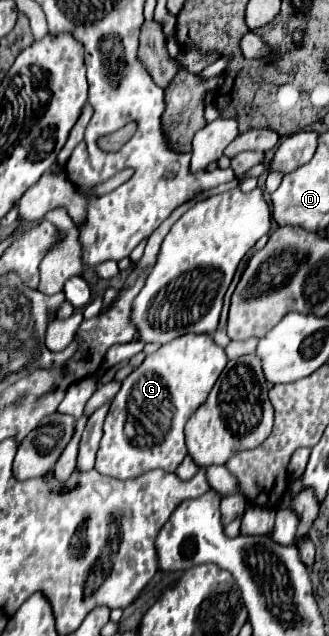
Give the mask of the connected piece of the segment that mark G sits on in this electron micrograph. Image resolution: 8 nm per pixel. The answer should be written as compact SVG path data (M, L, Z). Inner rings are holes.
M188 333L188 337L176 337L176 341L170 341L168 345L160 345L160 349L158 349L156 353L148 355L148 357L142 361L142 365L136 367L136 369L122 381L120 391L118 391L116 397L112 399L108 417L106 417L106 421L104 421L104 435L102 435L102 441L100 441L98 455L96 455L96 469L98 469L102 475L110 475L110 477L116 477L116 479L132 479L132 477L142 475L142 473L146 473L146 471L150 471L150 469L156 469L156 467L160 467L160 469L164 469L164 471L176 471L176 467L182 463L182 459L184 459L186 453L188 453L188 449L186 449L186 445L184 445L184 425L186 425L188 417L206 401L210 389L214 387L218 375L222 373L222 369L224 369L224 365L226 365L226 361L228 361L226 351L214 343L212 335L206 335L206 333L200 333L200 335Z

